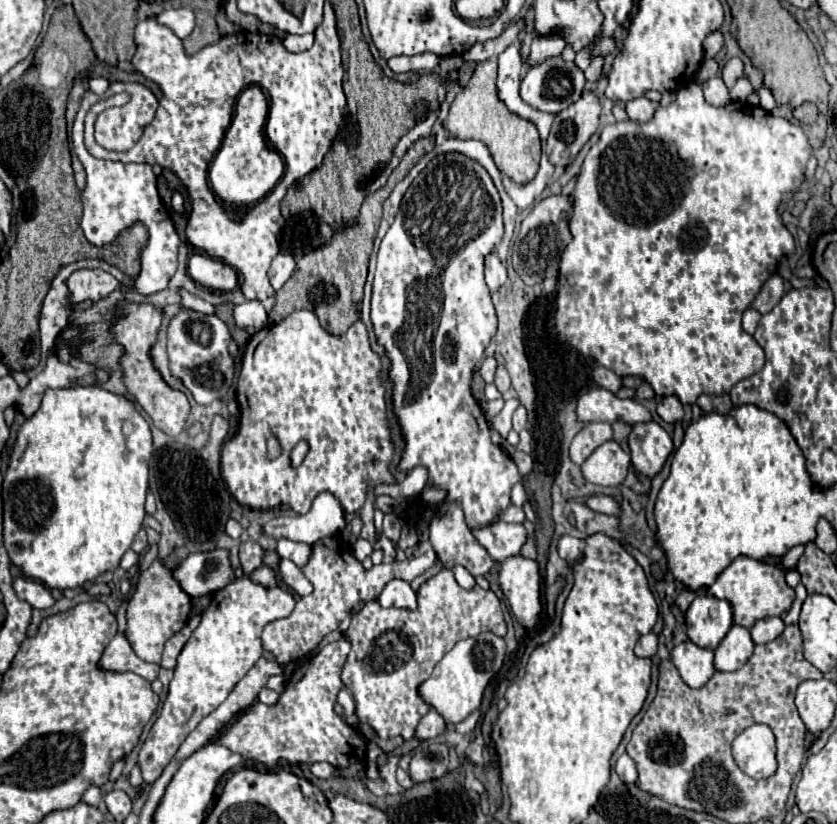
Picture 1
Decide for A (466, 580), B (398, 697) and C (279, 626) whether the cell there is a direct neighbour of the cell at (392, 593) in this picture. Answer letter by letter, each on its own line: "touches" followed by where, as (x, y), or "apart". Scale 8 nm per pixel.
A: apart
B: touches (398, 607)
C: touches (393, 579)

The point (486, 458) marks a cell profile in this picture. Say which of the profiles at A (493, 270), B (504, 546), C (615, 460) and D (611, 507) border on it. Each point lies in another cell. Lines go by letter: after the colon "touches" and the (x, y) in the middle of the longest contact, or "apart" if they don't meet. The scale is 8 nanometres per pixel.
A: touches (487, 288)
B: touches (486, 525)
C: apart
D: apart

